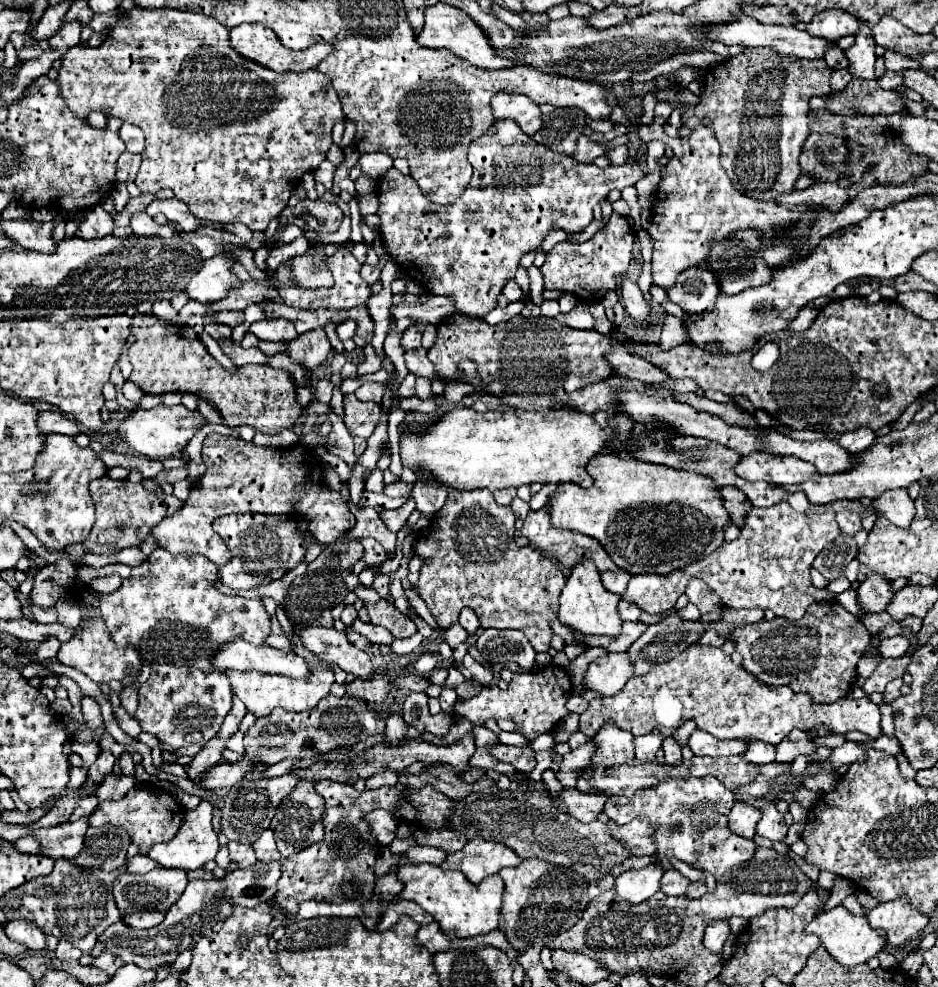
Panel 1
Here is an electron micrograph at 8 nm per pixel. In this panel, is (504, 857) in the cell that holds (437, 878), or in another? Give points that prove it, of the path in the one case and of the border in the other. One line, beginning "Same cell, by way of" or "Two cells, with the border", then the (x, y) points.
Two cells, with the border (440, 866), (445, 870), (461, 871), (466, 876), (466, 879), (474, 885), (479, 885), (490, 875), (499, 874)

